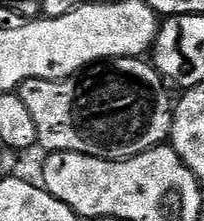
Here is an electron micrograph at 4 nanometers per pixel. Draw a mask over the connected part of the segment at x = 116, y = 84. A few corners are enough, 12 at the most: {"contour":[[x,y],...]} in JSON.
{"contour":[[145,58],[16,94],[43,152],[131,159],[169,140],[175,100]]}

